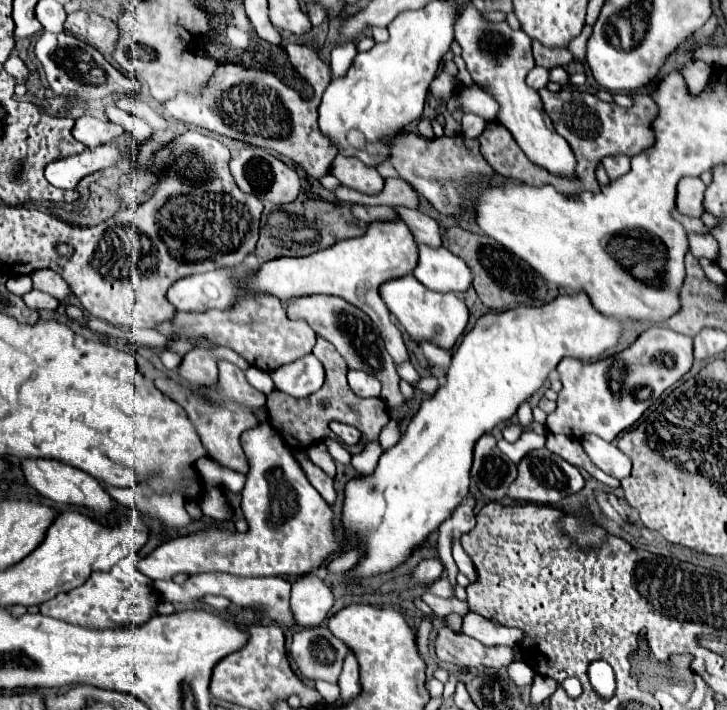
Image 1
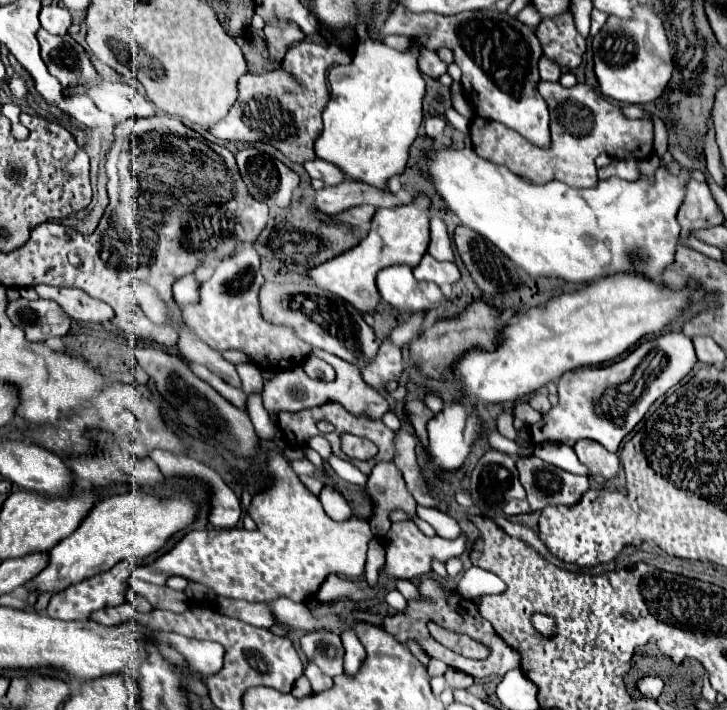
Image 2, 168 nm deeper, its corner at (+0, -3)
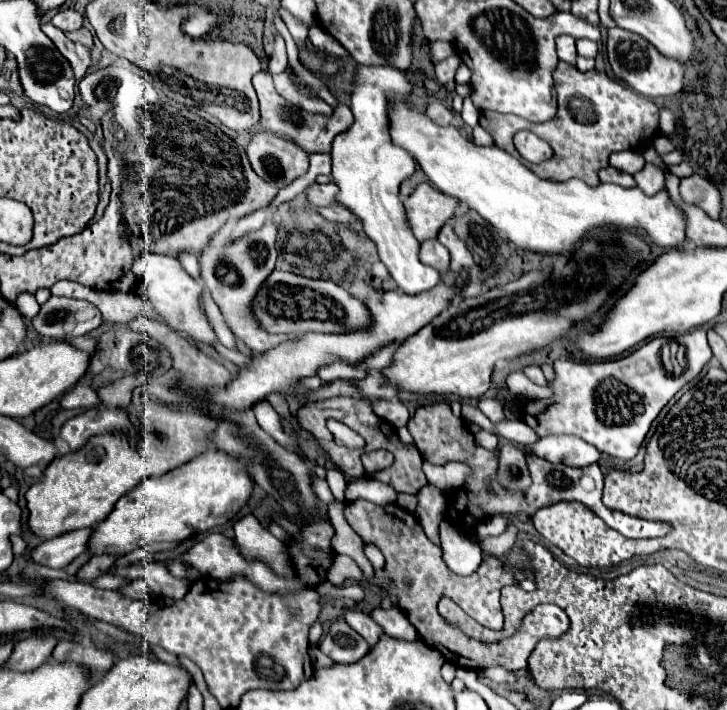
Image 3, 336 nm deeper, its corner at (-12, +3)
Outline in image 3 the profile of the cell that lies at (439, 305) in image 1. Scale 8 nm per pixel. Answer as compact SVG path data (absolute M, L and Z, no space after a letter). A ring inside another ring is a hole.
M360 66L356 72L356 88L352 92L352 114L354 114L354 124L348 128L348 132L342 132L336 136L334 146L332 146L332 182L338 186L336 202L344 208L348 208L364 226L364 232L368 238L376 244L378 256L382 264L388 268L390 276L396 280L398 288L402 288L406 294L420 294L426 290L432 290L440 282L440 272L434 268L428 268L420 264L418 260L418 248L420 242L414 238L406 210L398 198L398 188L404 178L412 176L416 170L416 162L408 156L398 146L392 146L390 142L390 132L388 132L388 96L398 96L398 98L408 98L412 90L412 84L404 72L396 72L396 68L376 68L376 66Z

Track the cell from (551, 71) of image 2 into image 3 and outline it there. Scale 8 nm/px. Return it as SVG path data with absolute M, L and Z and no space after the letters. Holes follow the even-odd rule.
M558 36L556 38L556 48L558 48L558 58L570 64L576 64L576 40L572 36Z

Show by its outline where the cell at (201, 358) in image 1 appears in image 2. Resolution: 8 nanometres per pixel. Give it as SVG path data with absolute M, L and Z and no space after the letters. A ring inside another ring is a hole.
M317 350L313 351L313 356L316 356L325 362L329 363L337 372L338 362L338 376L334 382L320 382L320 380L310 380L308 376L304 376L302 368L296 366L292 370L284 370L284 372L277 372L274 378L265 380L265 394L264 394L264 408L268 414L278 414L282 410L286 412L298 412L298 410L304 410L304 408L314 408L314 406L320 406L324 402L340 402L348 412L352 414L366 414L370 418L376 418L380 420L382 414L386 414L390 410L386 398L374 390L372 386L368 386L360 374L360 370L348 362L344 362L341 358L334 356L330 353L318 354Z

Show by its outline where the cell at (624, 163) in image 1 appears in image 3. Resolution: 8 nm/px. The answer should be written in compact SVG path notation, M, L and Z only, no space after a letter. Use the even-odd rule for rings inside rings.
M612 166L602 168L602 170L598 172L598 178L600 178L600 182L612 182L612 184L618 184L618 186L624 186L624 188L636 186L636 182L634 182L634 178L632 178L630 174L620 172L620 170L612 168Z

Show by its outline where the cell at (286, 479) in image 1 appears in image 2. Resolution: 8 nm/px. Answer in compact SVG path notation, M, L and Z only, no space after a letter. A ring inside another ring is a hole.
M268 450L266 468L272 474L272 484L258 492L246 510L256 522L256 530L192 530L152 564L134 564L132 574L138 580L158 586L164 586L176 574L212 588L216 596L248 602L270 602L278 596L304 602L316 594L328 574L350 580L360 578L372 538L369 522L356 518L344 522L332 520L324 512L318 496L306 490L280 450Z

